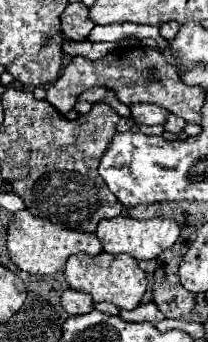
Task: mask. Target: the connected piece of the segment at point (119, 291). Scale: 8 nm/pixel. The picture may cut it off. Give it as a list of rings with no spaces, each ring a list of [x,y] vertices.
[[[103,251],[95,257],[85,255],[85,253],[73,255],[65,267],[65,279],[67,279],[71,289],[89,293],[95,303],[109,301],[109,303],[117,305],[119,309],[135,309],[147,291],[145,271],[139,269],[137,259],[133,259],[131,255],[125,255],[125,253],[123,255],[111,255],[111,253]]]

